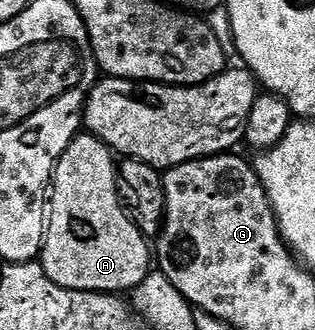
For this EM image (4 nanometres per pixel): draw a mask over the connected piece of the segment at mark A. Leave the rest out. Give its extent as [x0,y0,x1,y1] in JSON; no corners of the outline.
[41,131,153,295]

